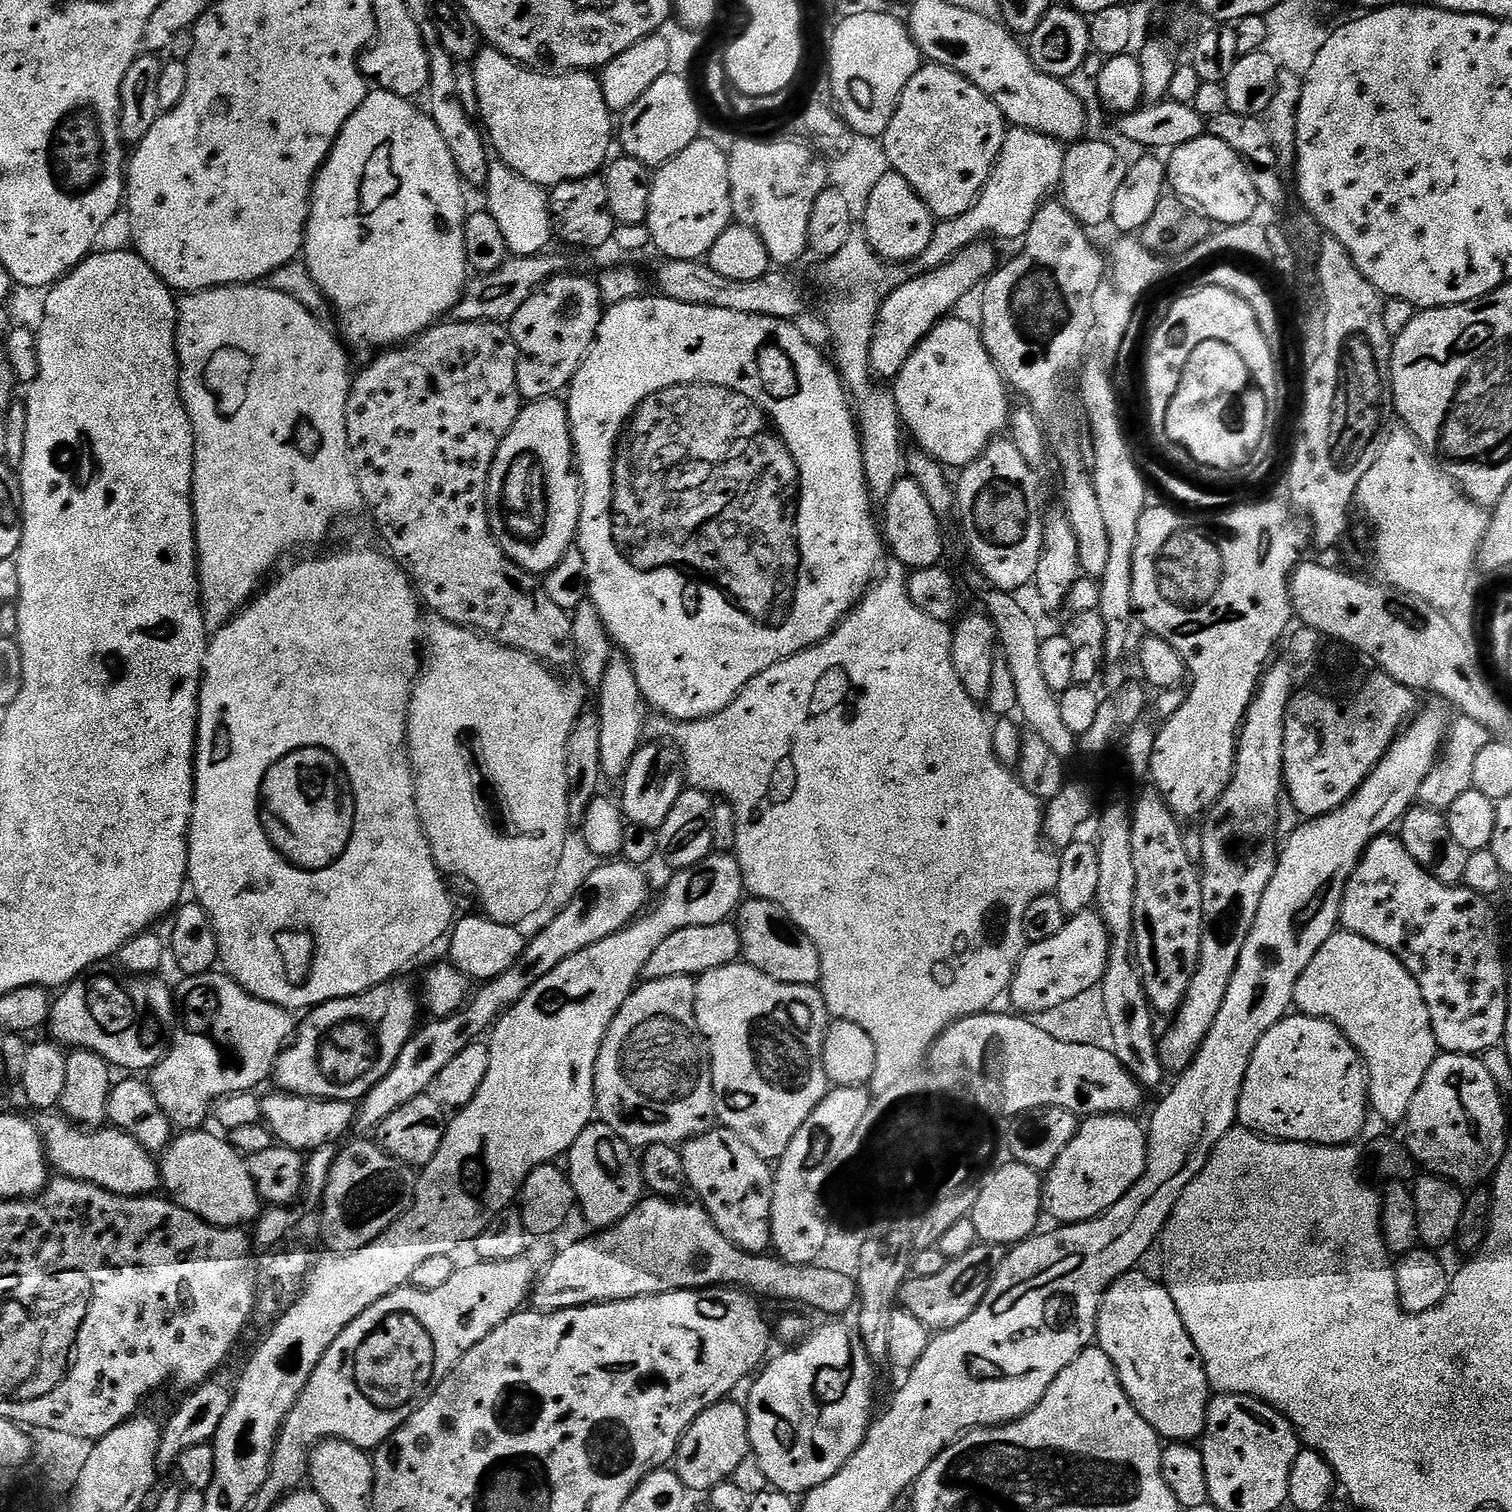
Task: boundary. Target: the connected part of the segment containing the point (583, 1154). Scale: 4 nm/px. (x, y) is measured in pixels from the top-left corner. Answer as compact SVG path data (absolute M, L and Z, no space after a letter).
M593 1122L586 1130L582 1130L572 1149L566 1153L567 1160L566 1171L576 1195L578 1212L584 1215L585 1222L592 1227L592 1230L613 1228L622 1218L626 1218L626 1214L630 1214L630 1210L635 1208L645 1195L644 1175L640 1172L637 1153L622 1137L614 1134L614 1130L610 1130L610 1126L606 1123Z

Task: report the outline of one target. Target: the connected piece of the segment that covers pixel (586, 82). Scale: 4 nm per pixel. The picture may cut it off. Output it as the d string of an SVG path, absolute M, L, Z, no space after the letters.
M491 46L481 47L471 66L474 86L478 86L479 119L490 141L491 151L495 155L497 152L500 155L497 157L522 174L522 178L548 190L567 180L597 175L609 163L608 151L612 144L614 148L614 113L606 106L600 81L591 71L572 70L567 74L547 76L547 71L517 64Z

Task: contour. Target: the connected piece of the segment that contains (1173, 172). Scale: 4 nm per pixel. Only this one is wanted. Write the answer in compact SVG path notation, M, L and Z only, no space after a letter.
M1199 136L1194 142L1186 142L1186 146L1171 149L1169 156L1172 157L1166 160L1167 187L1181 200L1199 209L1213 225L1242 224L1256 216L1261 198L1254 190L1254 182L1250 182L1250 174L1246 174L1246 166L1222 138Z

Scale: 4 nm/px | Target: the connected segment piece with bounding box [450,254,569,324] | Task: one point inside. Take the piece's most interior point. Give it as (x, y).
(496, 296)

